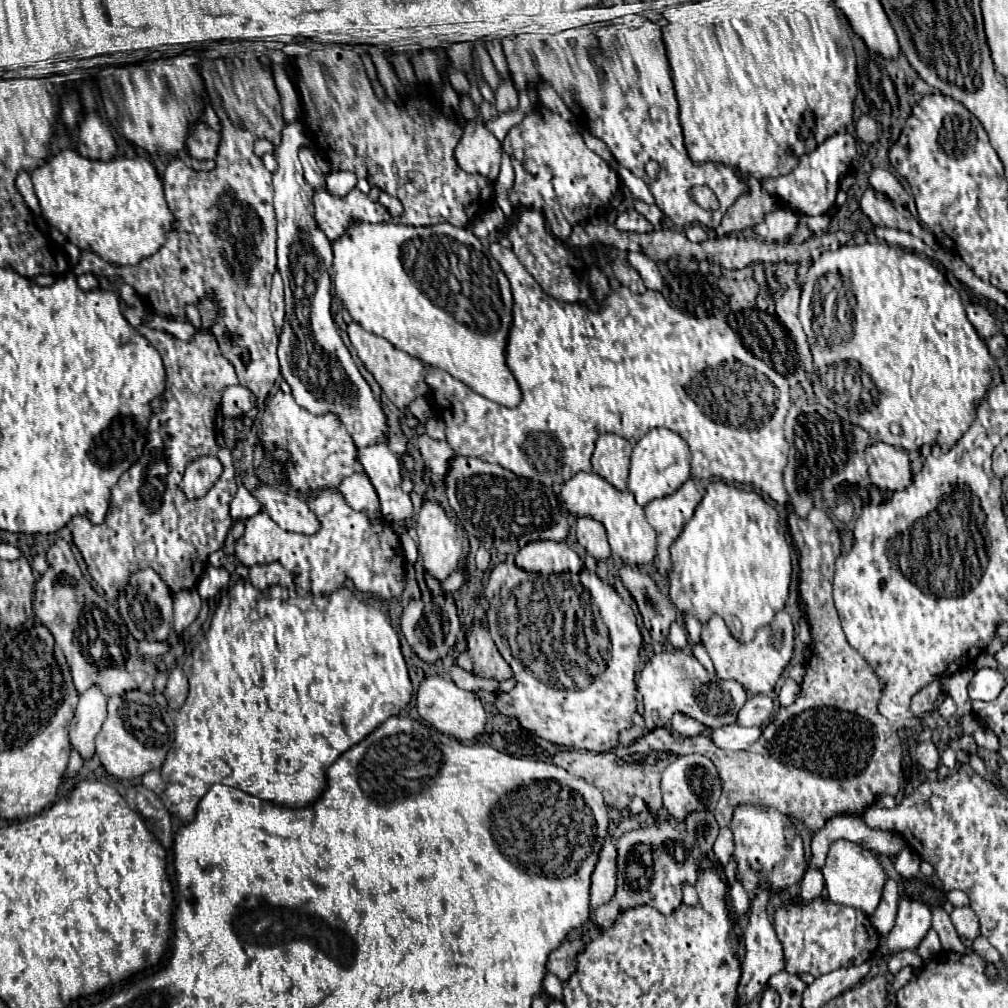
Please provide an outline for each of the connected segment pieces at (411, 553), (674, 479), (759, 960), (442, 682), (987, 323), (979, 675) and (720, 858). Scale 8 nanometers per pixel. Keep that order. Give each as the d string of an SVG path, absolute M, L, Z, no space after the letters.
M404 533L402 537L400 537L400 541L402 541L402 549L404 549L404 555L406 555L406 559L408 561L416 561L416 557L418 557L418 549L416 549L416 543L412 541L412 537L408 535L408 533Z
M656 427L650 429L634 447L632 463L630 463L630 477L628 477L628 491L634 495L638 505L646 505L650 499L658 499L662 495L674 493L686 479L690 479L690 449L688 443L674 431Z
M760 887L756 893L756 899L752 901L752 911L750 911L750 919L748 925L744 929L744 947L746 947L746 955L742 961L742 977L738 983L738 1005L748 1005L768 983L770 975L782 971L786 967L784 961L784 953L782 953L782 943L776 937L776 931L772 927L772 923L768 921L766 915L766 903L768 903L768 889Z
M438 675L426 677L420 683L420 689L416 695L416 707L418 707L418 713L424 719L424 723L428 723L430 727L434 727L440 733L450 735L458 741L474 739L478 733L484 731L484 725L486 725L486 711L482 707L482 701L478 699L478 695L474 691L464 691L464 689L456 687L446 677L438 677Z
M970 303L966 307L966 313L969 321L982 338L987 340L996 334L997 327L995 319L986 308Z
M978 669L974 673L974 679L970 681L968 685L968 697L974 701L974 699L980 699L980 701L992 701L1000 695L1002 687L1006 685L1006 679L1000 671L996 669Z
M722 827L716 841L714 841L714 859L718 863L718 867L726 867L726 863L730 861L734 853L734 837L732 831L728 827Z

